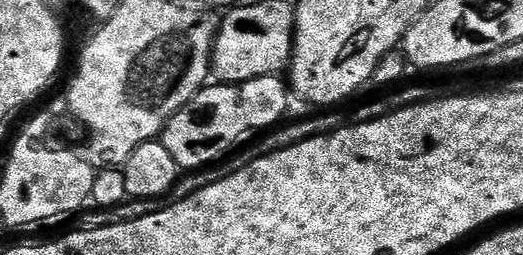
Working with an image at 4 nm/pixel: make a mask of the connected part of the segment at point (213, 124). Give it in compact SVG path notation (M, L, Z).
M265 75L247 83L203 87L199 95L192 97L192 101L180 109L180 113L171 117L162 130L160 142L166 146L168 153L172 153L178 168L186 173L227 158L239 146L237 143L241 139L249 140L287 118L286 110L290 107L292 95L287 84L280 80L278 75Z

